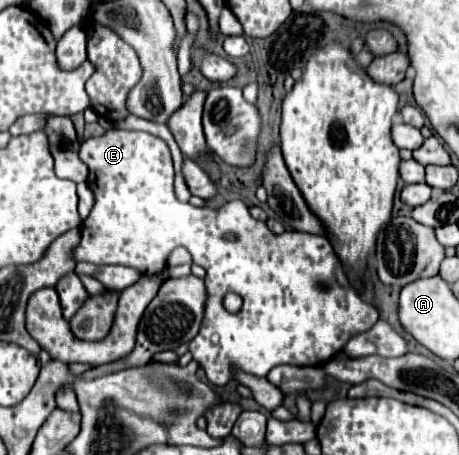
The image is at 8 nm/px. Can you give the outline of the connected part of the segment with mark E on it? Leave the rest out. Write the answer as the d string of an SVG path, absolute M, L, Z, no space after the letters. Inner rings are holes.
M108 130L106 134L102 136L96 136L96 138L88 138L82 142L80 146L80 156L82 160L86 162L86 166L90 168L90 176L88 176L88 188L94 192L94 198L96 198L96 204L88 216L88 222L84 220L82 228L80 228L80 242L74 246L72 254L74 254L74 260L76 262L90 262L90 264L124 264L124 266L130 266L130 268L136 268L142 276L156 276L156 274L162 274L168 266L168 256L170 252L176 248L176 246L184 246L190 254L192 254L192 260L194 264L202 266L206 270L206 290L208 290L208 302L206 302L206 314L204 314L204 322L202 322L202 328L200 332L196 334L194 340L190 340L188 348L194 356L194 360L204 368L210 384L214 386L226 386L228 382L234 380L234 372L242 370L246 374L252 374L256 378L266 378L266 374L278 366L278 364L294 364L294 366L322 366L326 364L330 358L334 358L342 348L344 348L344 342L348 342L348 338L352 334L358 334L358 332L364 332L368 330L372 324L376 324L378 320L378 310L370 304L366 304L362 298L360 298L360 292L358 288L348 280L348 276L344 274L344 268L330 244L330 240L326 236L316 236L316 234L306 234L306 232L282 232L282 234L274 234L266 222L262 220L256 220L250 216L250 210L248 206L242 202L242 200L230 200L226 202L224 206L220 206L218 210L214 208L196 208L192 204L184 204L176 198L174 194L174 166L172 166L172 156L170 156L170 150L166 146L164 140L148 134L148 132L130 132L130 130ZM228 234L232 234L234 238L230 240ZM228 292L236 292L242 296L244 304L242 304L242 310L236 312L236 314L230 314L228 310L224 310L222 306L222 298L224 294Z

